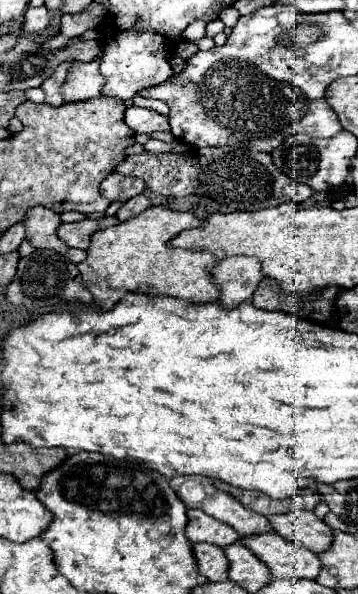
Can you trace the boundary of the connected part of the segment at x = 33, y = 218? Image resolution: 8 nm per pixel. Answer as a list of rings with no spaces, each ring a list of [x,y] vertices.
[[[36,206],[32,210],[28,210],[26,218],[24,218],[24,226],[26,226],[26,238],[32,242],[34,248],[52,248],[60,254],[64,254],[68,260],[72,260],[74,264],[82,262],[86,258],[86,252],[76,250],[66,246],[58,234],[56,228],[62,224],[60,216],[44,206]]]

